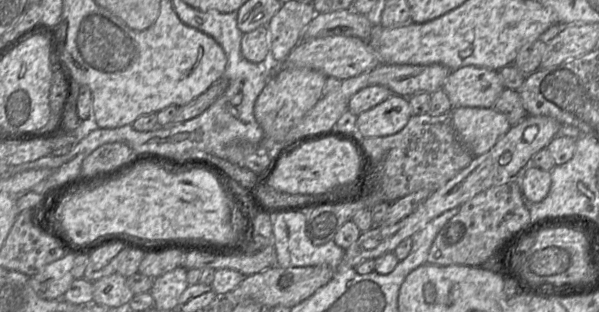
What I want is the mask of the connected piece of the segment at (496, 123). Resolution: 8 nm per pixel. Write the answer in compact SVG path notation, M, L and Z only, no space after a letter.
M459 107L451 113L457 138L473 156L488 152L511 128L506 116L493 107Z

